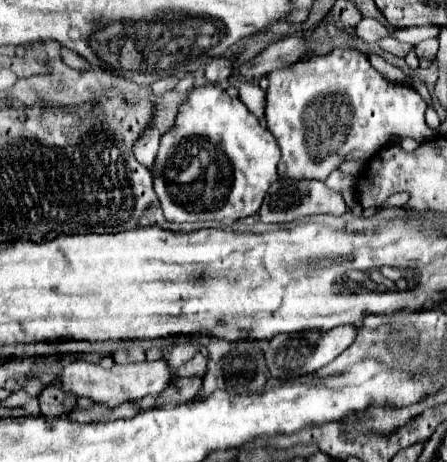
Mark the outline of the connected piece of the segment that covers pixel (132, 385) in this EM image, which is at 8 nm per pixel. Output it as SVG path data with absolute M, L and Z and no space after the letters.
M75 360L67 364L59 374L59 386L63 392L73 392L75 396L91 398L95 404L103 404L107 408L117 408L123 402L141 400L145 396L159 396L169 386L169 380L171 372L163 360L141 362L141 364L115 364L109 370L101 368L99 364Z

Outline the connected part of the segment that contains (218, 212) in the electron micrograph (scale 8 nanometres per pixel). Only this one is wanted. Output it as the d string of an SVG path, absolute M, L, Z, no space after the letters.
M219 84L195 86L181 102L173 128L161 136L161 146L153 164L153 188L169 222L235 222L259 212L269 186L279 178L279 158L281 150L277 148L273 134L259 124L239 98L231 98Z

